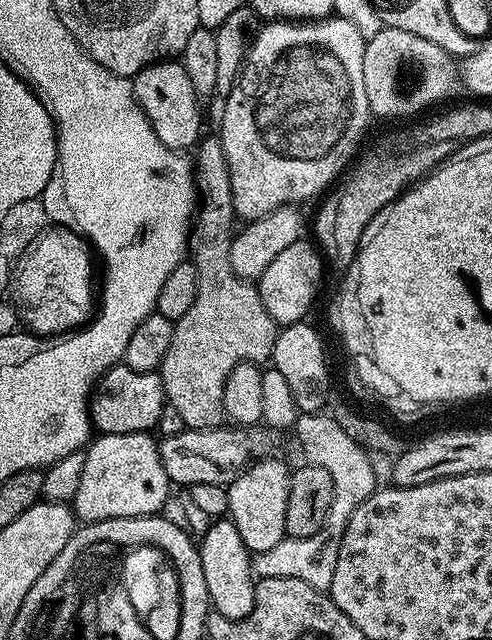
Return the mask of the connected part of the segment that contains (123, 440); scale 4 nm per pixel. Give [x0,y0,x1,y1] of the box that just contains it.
[71,432,171,524]

